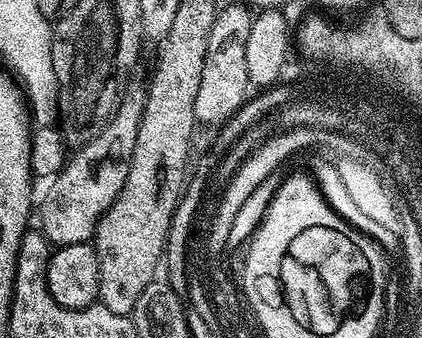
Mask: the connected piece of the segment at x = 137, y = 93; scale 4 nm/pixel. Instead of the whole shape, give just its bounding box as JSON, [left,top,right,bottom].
[40,85,146,247]

